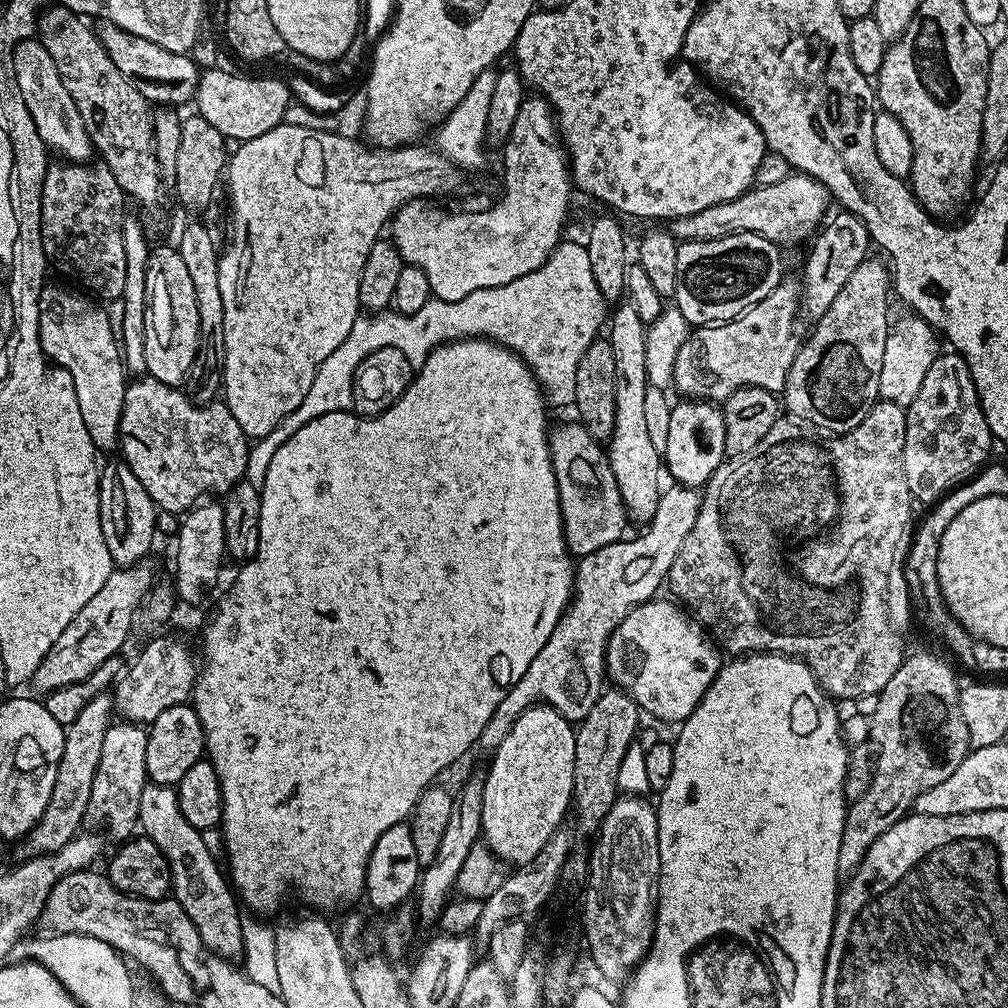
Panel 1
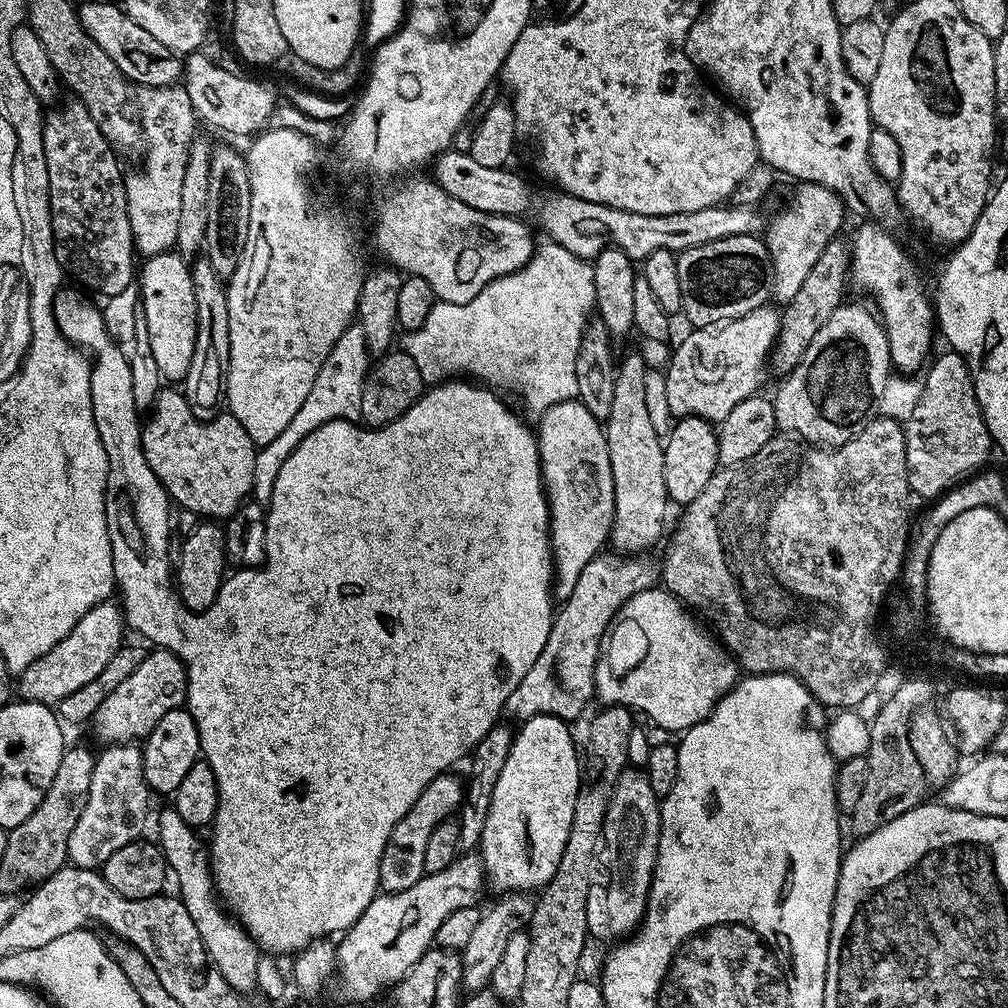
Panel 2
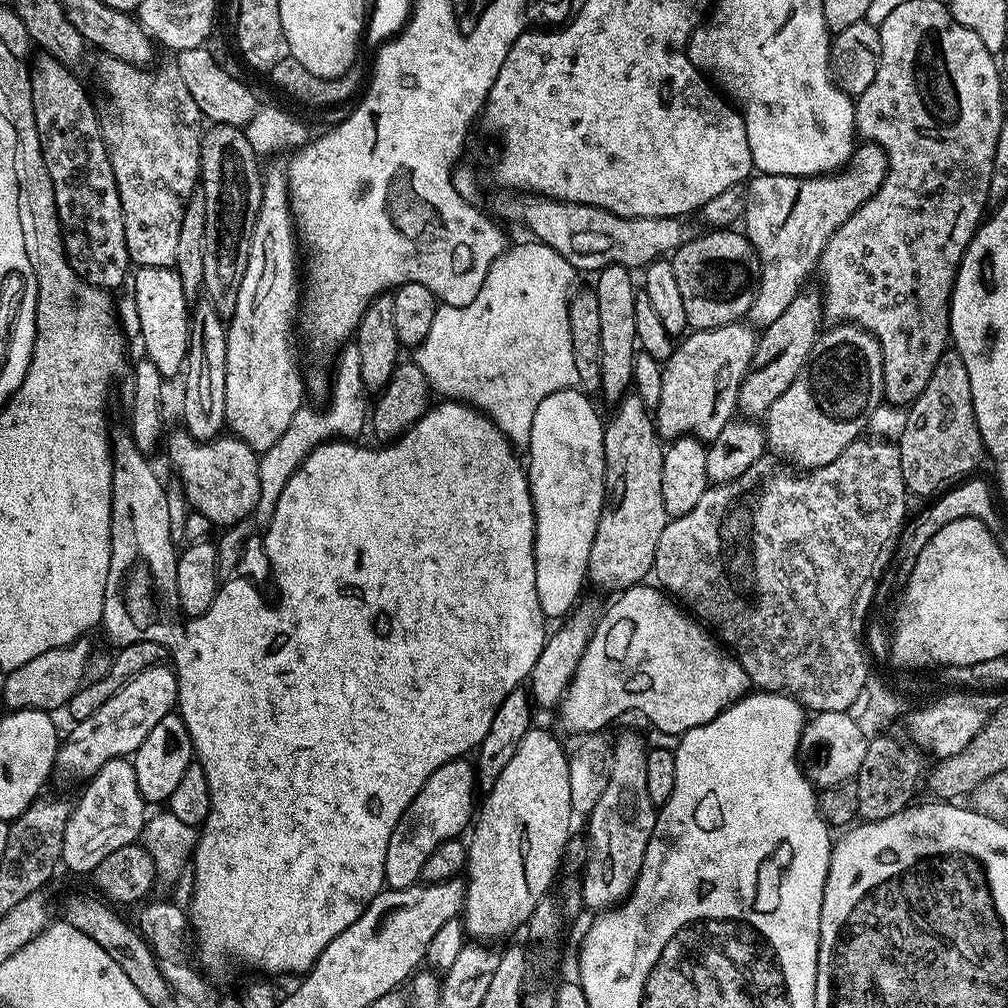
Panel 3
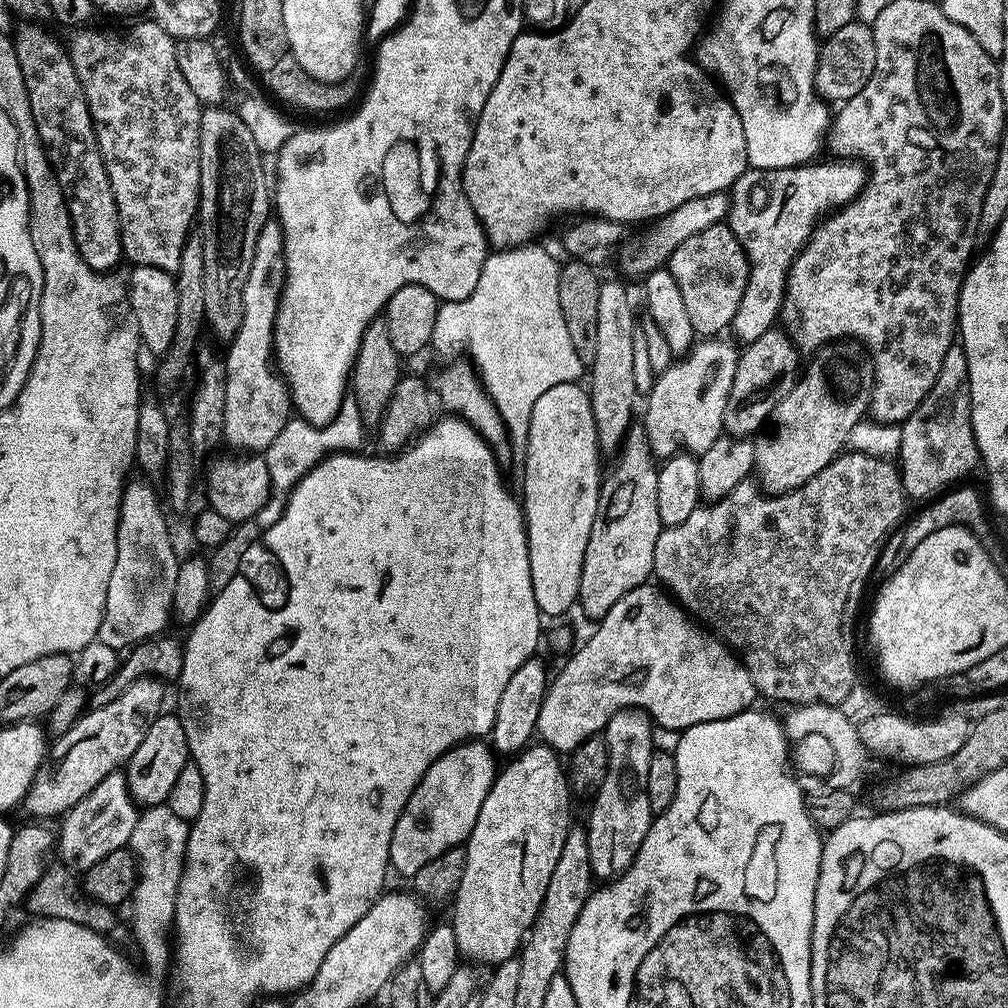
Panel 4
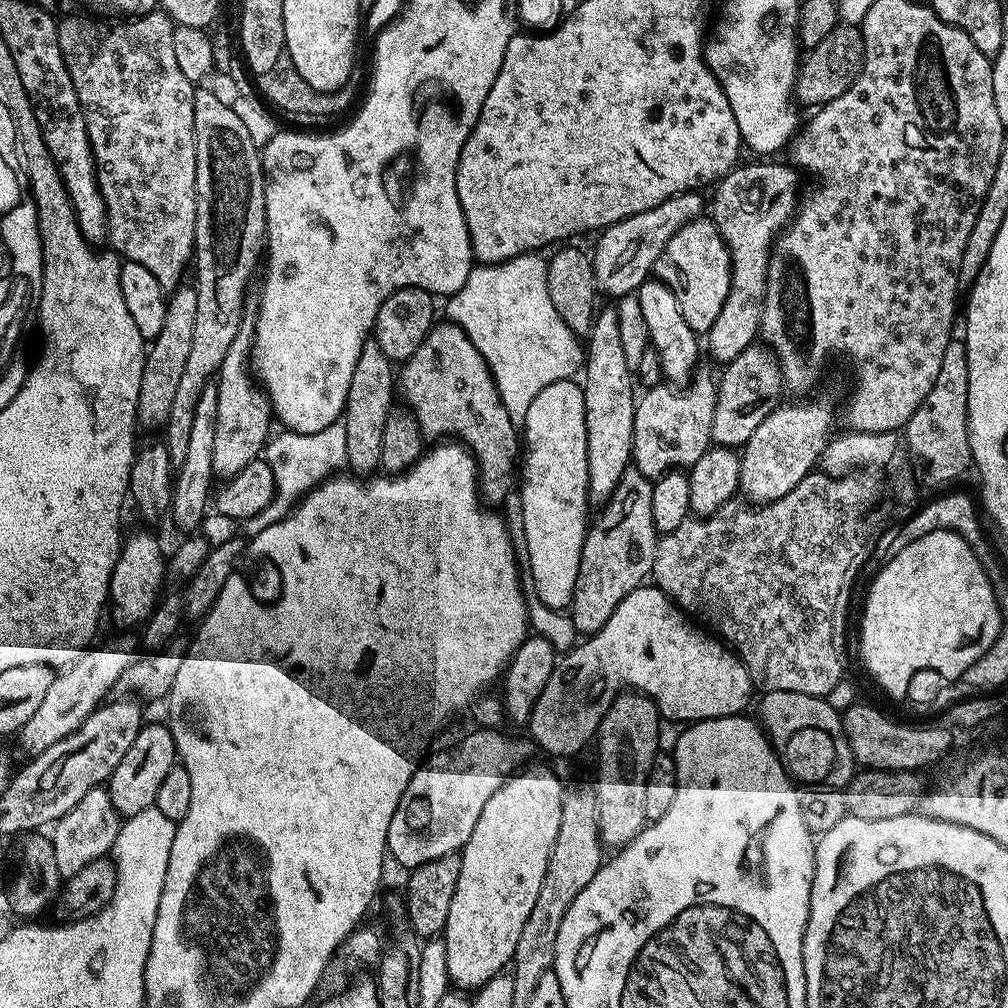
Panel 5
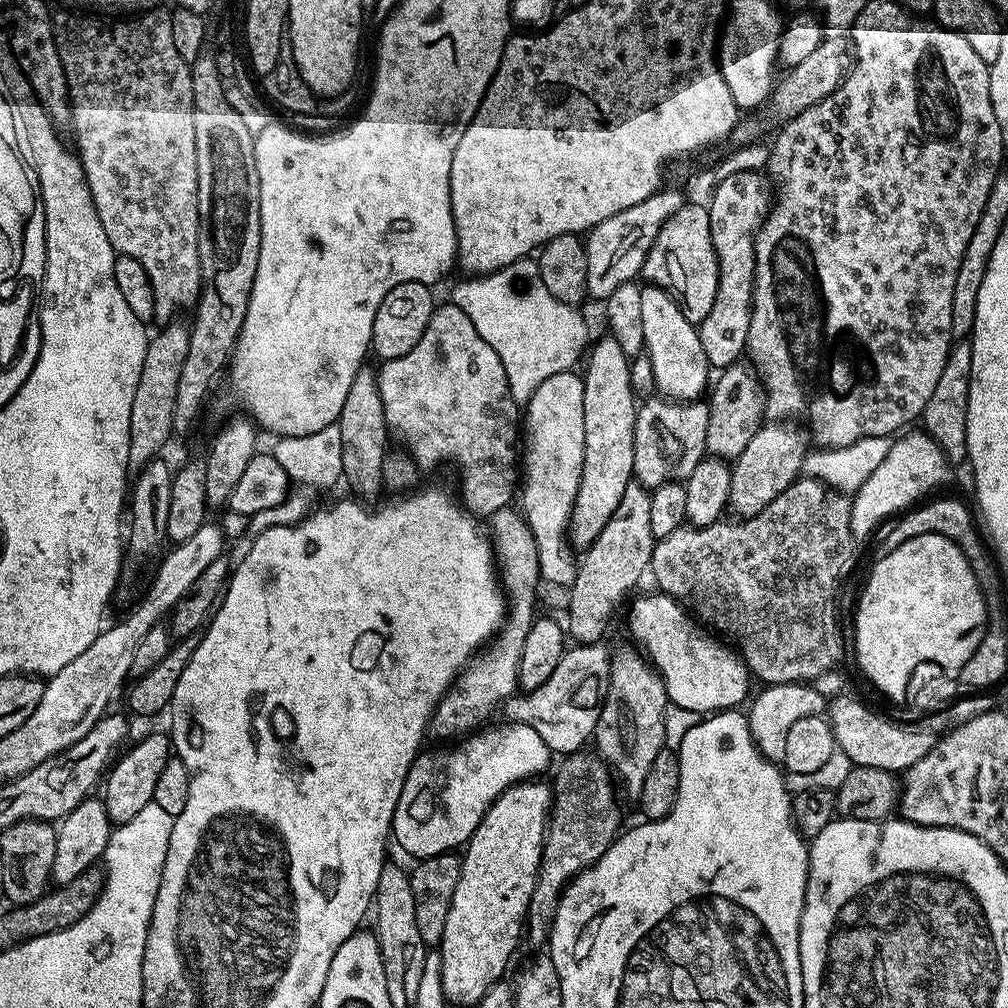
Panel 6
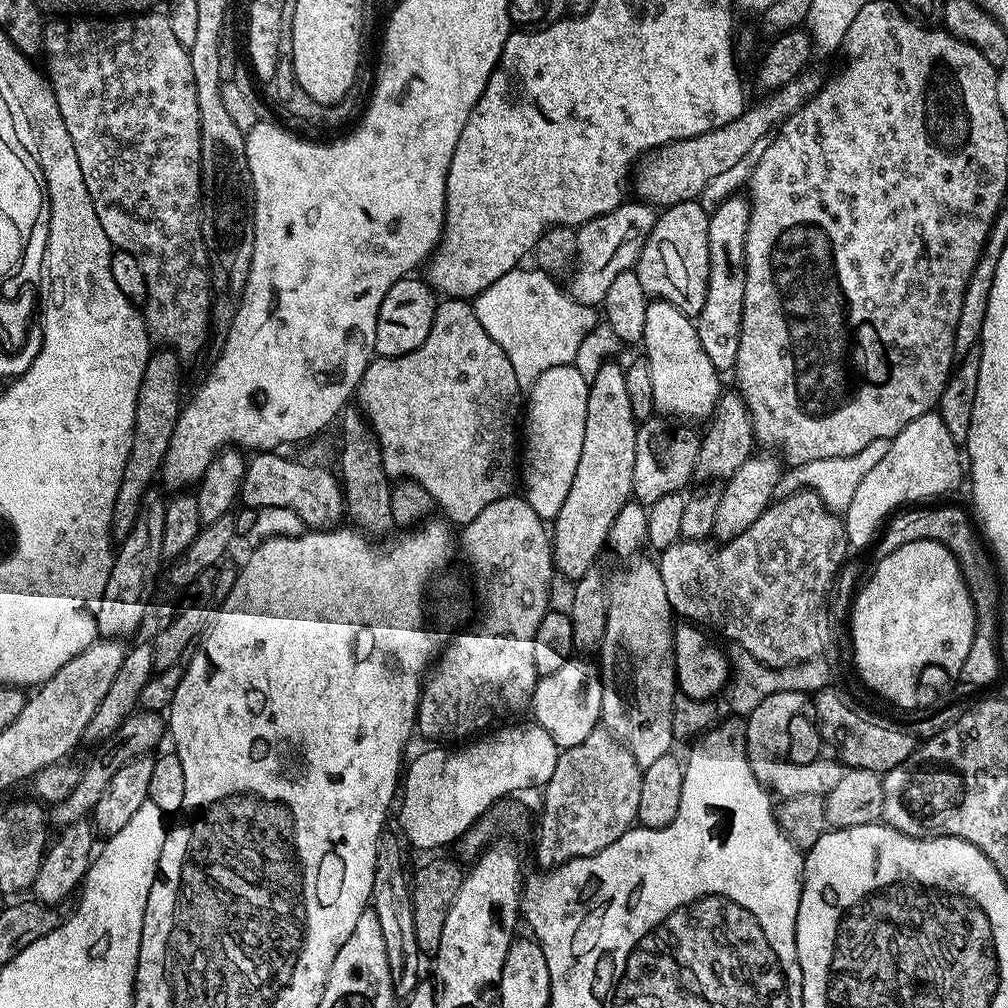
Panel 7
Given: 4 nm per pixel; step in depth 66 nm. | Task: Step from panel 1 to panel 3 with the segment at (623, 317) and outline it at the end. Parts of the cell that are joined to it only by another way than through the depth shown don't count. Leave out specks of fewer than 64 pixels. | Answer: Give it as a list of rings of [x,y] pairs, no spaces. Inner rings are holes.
[[[635,394],[621,396],[615,408],[616,413],[604,425],[606,495],[590,546],[587,575],[591,583],[601,584],[611,594],[641,583],[653,571],[658,538],[670,519],[662,506],[664,448],[653,417]]]

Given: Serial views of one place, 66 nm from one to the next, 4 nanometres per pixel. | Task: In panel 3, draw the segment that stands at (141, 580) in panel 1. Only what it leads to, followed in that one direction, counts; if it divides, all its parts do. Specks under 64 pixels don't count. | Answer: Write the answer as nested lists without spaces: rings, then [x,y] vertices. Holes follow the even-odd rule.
[[[81,638],[67,648],[46,650],[46,654],[38,654],[38,658],[30,658],[26,666],[18,666],[7,673],[4,680],[5,709],[19,710],[36,708],[39,712],[51,713],[52,708],[63,709],[68,699],[85,683],[84,671],[88,668],[88,655],[92,648],[87,639]]]

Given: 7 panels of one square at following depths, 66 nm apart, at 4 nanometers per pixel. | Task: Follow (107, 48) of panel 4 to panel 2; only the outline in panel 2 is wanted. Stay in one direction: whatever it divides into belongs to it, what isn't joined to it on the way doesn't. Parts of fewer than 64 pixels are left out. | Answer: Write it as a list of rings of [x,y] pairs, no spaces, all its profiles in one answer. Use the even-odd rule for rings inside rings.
[[[182,86],[149,88],[141,87],[134,96],[134,108],[138,113],[144,148],[144,169],[128,172],[124,178],[126,206],[132,231],[132,246],[141,257],[157,256],[175,249],[178,238],[178,217],[182,207],[182,177],[186,174],[186,158],[190,154],[192,141],[197,137],[198,117],[190,102],[190,94]]]

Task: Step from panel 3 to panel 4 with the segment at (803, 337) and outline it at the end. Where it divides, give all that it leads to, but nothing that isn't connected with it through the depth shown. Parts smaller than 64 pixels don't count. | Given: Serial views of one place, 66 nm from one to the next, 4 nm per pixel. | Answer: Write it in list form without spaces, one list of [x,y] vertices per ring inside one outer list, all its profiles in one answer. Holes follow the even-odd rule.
[[[776,326],[760,338],[747,341],[745,348],[748,349],[739,353],[736,362],[734,386],[728,395],[724,415],[724,432],[729,436],[741,438],[751,437],[765,427],[768,415],[772,412],[772,405],[778,399],[776,387],[783,382],[787,372],[795,370],[798,355],[798,349],[791,336]]]

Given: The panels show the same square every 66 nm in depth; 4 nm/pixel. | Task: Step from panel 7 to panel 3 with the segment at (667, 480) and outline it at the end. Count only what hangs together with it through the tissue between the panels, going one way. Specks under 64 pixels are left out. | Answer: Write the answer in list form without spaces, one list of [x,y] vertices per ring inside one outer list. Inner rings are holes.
[[[744,322],[701,328],[689,331],[673,347],[672,355],[662,364],[661,397],[654,407],[654,425],[661,437],[695,436],[701,442],[711,442],[733,419],[740,383],[756,349],[758,336],[751,330]]]

